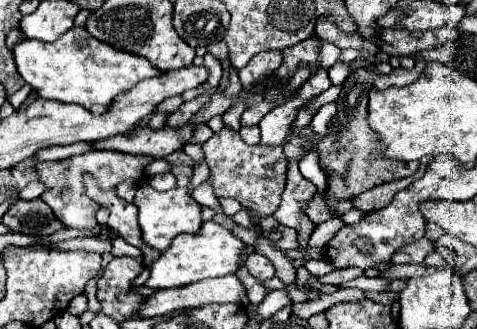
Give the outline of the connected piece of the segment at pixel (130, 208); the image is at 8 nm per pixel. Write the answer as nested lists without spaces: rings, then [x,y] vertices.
[[[84,173],[82,177],[84,185],[86,185],[86,193],[88,197],[92,197],[100,207],[110,209],[110,217],[108,217],[108,227],[114,229],[116,233],[120,233],[130,245],[136,245],[142,249],[144,255],[144,265],[148,267],[152,261],[156,261],[156,257],[160,255],[158,251],[154,251],[152,247],[144,245],[144,241],[140,239],[140,227],[138,227],[138,215],[136,215],[136,205],[124,201],[122,197],[116,195],[116,189],[100,189],[98,181],[90,175]]]

